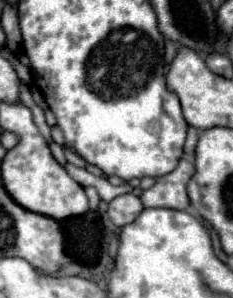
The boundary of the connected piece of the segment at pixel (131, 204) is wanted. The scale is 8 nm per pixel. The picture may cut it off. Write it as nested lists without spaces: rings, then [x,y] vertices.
[[[134,194],[116,196],[116,198],[108,204],[108,216],[110,216],[110,220],[112,220],[118,228],[134,222],[134,220],[140,216],[142,210],[144,210],[144,204],[142,204],[142,200],[140,200],[138,196],[134,196]]]

